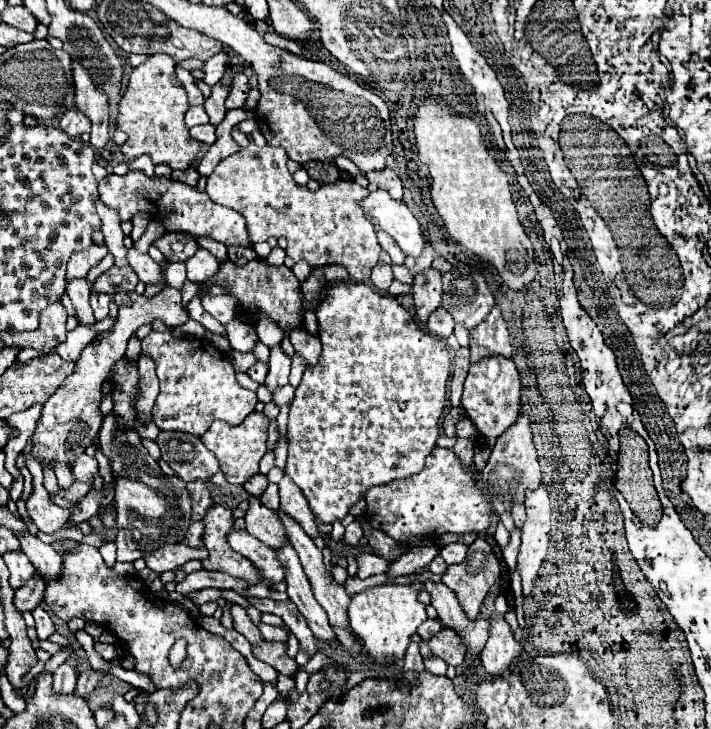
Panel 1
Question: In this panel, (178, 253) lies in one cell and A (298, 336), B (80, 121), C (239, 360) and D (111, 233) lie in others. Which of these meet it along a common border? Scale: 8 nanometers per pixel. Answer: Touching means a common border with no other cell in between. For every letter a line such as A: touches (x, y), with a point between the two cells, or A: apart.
A: apart
B: apart
C: apart
D: apart

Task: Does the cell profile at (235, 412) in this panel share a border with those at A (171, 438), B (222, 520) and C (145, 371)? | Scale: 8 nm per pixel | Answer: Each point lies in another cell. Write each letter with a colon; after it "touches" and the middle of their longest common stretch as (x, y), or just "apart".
A: touches (180, 431)
B: apart
C: touches (158, 382)

